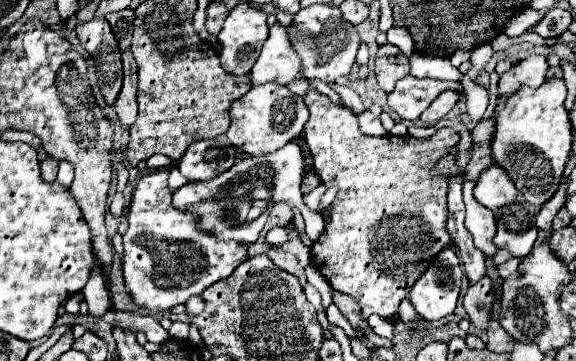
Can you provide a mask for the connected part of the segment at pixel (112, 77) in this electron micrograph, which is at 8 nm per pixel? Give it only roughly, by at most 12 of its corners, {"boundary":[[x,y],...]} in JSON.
{"boundary":[[106,18],[76,26],[100,92],[114,104],[122,56]]}

